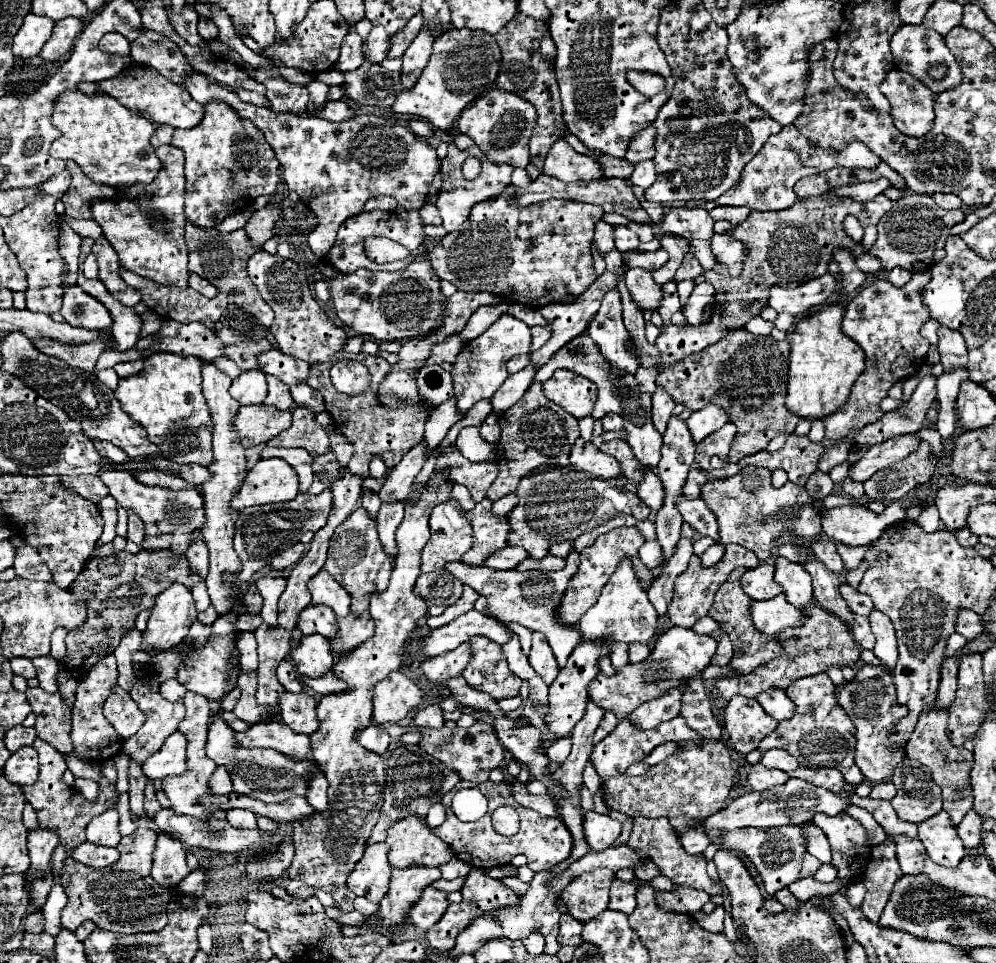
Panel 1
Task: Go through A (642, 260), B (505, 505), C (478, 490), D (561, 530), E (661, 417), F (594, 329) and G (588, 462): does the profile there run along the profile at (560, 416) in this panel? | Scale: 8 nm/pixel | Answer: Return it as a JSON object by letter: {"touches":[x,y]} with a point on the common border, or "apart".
{"A":"apart","B":{"touches":[503,496]},"C":{"touches":[495,478]},"D":{"touches":[520,479]},"E":"apart","F":"apart","G":{"touches":[570,450]}}

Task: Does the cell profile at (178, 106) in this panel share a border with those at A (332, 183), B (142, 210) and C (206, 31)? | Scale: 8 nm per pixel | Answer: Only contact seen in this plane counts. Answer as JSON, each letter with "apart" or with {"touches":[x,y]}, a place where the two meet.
{"A":{"touches":[193,98]},"B":"apart","C":"apart"}

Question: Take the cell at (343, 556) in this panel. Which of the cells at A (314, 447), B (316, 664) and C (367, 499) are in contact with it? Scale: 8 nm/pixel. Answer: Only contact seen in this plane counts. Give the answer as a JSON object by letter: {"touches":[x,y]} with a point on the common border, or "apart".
{"A":"apart","B":{"touches":[331,652]},"C":{"touches":[366,511]}}

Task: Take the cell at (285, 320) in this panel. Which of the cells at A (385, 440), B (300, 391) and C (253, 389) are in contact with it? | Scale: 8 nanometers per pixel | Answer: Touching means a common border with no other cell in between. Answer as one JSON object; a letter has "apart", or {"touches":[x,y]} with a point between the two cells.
{"A":{"touches":[328,359]},"B":"apart","C":"apart"}

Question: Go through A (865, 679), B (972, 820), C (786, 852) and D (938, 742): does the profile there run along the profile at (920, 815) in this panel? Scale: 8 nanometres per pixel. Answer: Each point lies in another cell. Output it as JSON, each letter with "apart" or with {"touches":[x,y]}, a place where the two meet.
{"A":{"touches":[896,767]},"B":"apart","C":"apart","D":{"touches":[931,777]}}

